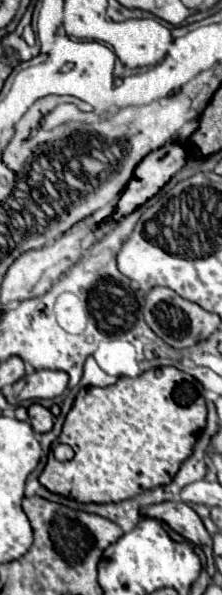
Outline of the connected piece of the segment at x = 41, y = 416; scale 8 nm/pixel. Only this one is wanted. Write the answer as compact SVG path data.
M31 404L27 412L29 412L29 424L35 432L43 434L43 432L49 432L53 428L53 414L45 406Z

